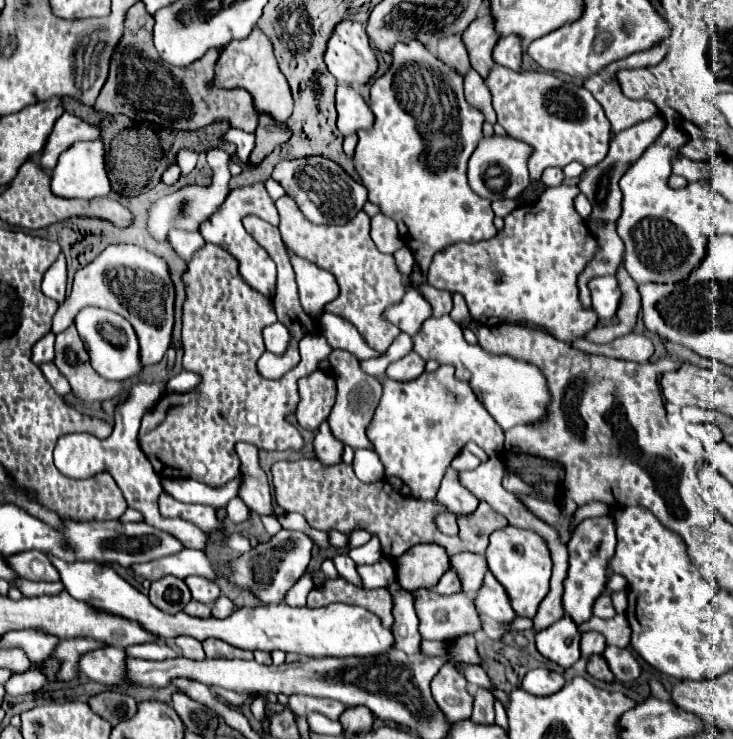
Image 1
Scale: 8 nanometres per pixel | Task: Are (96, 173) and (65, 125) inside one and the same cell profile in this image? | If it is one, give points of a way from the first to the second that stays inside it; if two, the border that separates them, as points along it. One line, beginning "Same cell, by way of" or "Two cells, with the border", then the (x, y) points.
Two cells, with the border (50, 172), (56, 167), (62, 152), (68, 150), (72, 144), (81, 141), (92, 141), (101, 137)

